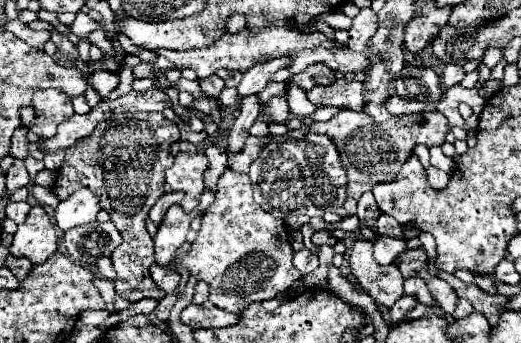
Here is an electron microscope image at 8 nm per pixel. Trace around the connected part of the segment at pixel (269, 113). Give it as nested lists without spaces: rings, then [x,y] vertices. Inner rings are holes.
[[[274,96],[268,100],[268,104],[262,106],[262,114],[268,122],[274,124],[286,124],[290,118],[290,108],[286,102],[286,96]]]

